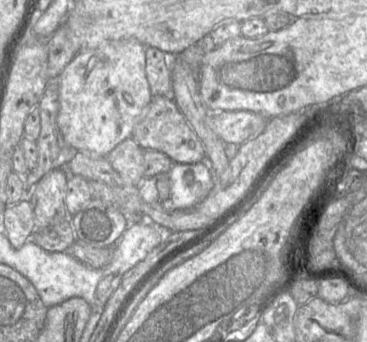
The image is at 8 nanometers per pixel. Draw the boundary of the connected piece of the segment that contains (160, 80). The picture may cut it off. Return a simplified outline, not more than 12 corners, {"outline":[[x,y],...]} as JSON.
{"outline":[[146,46],[152,96],[171,97],[170,57]]}

